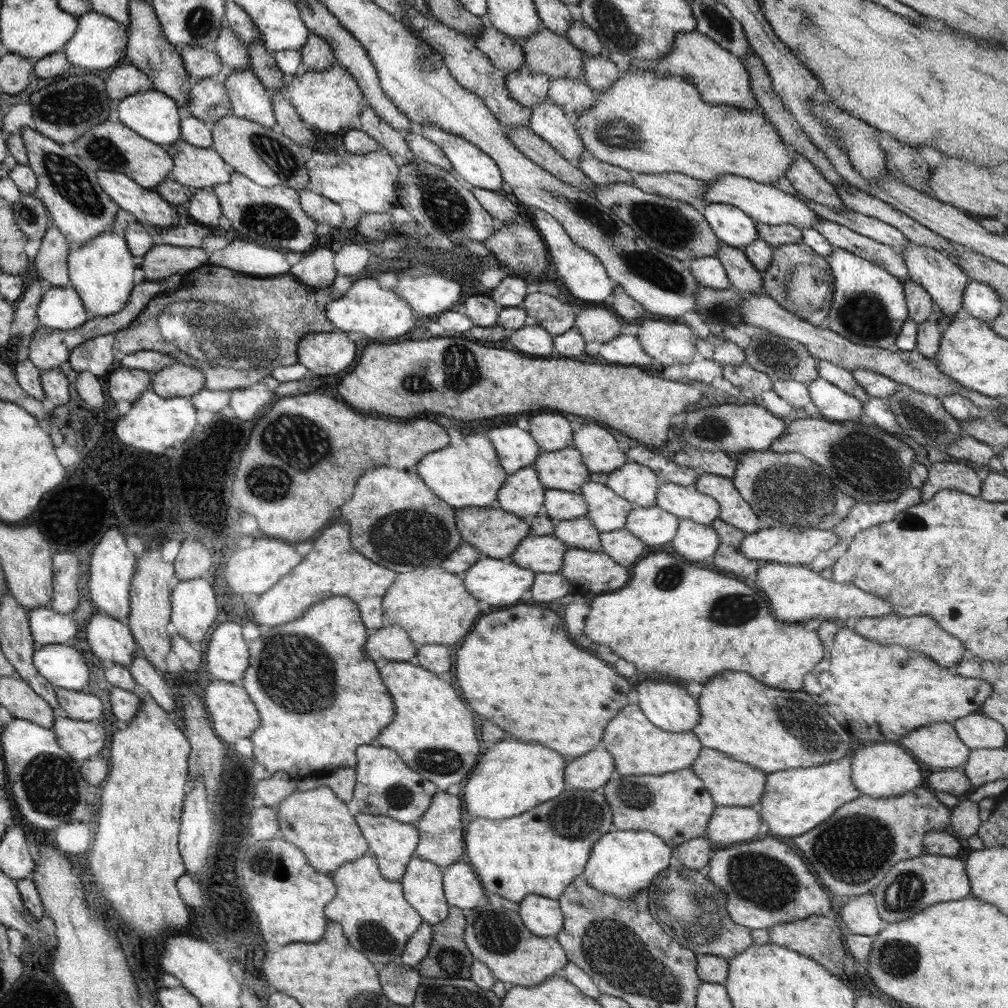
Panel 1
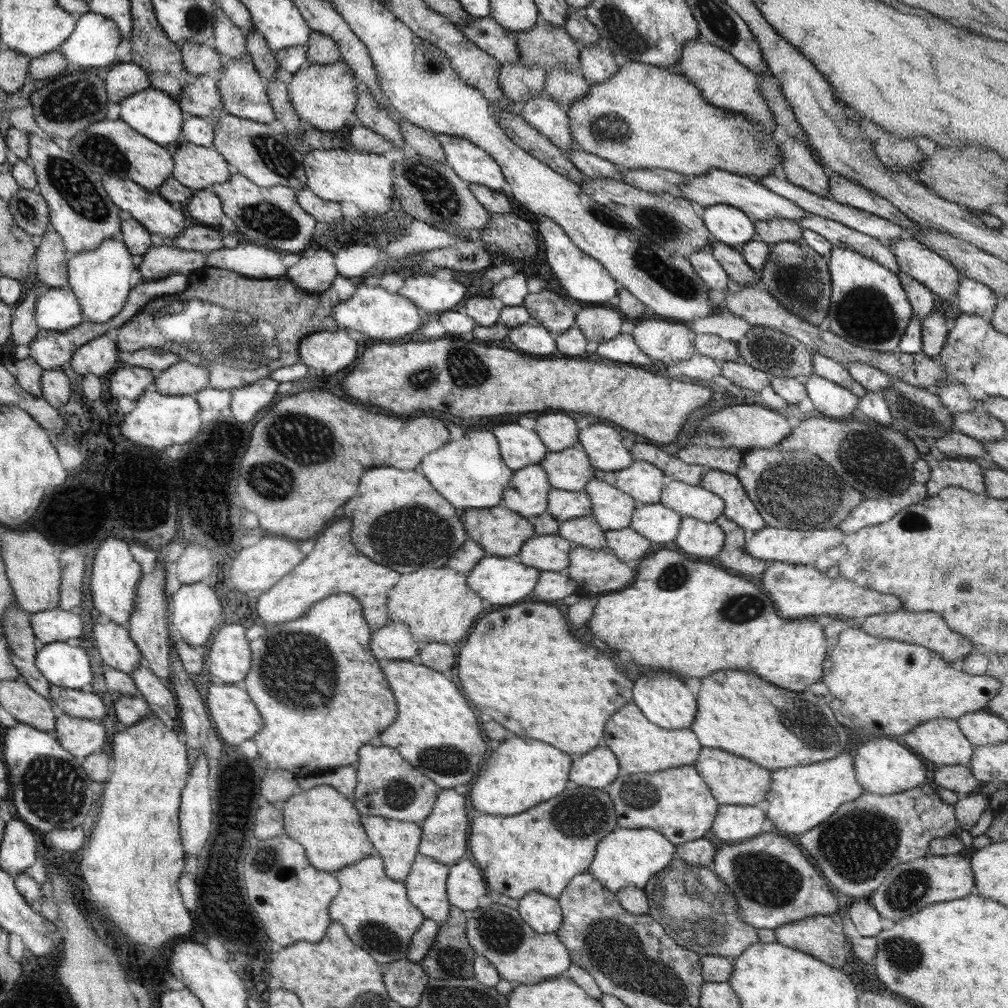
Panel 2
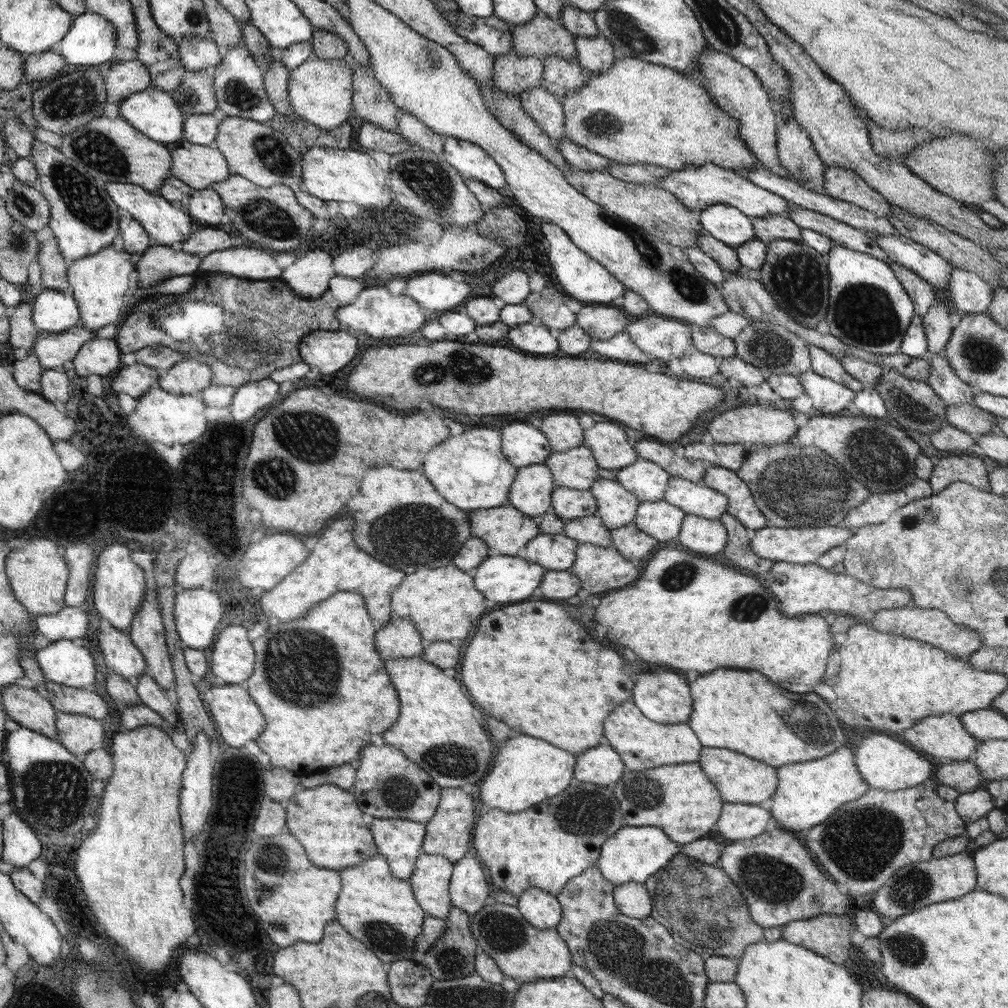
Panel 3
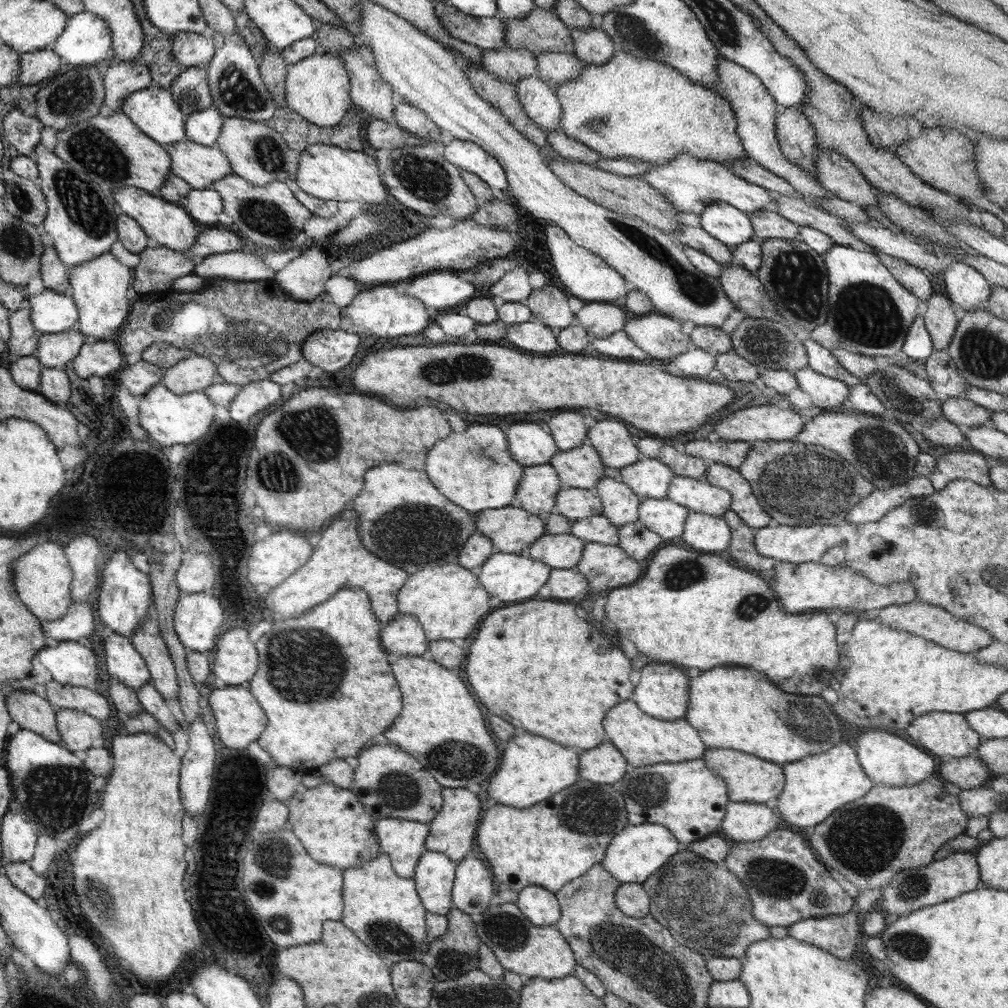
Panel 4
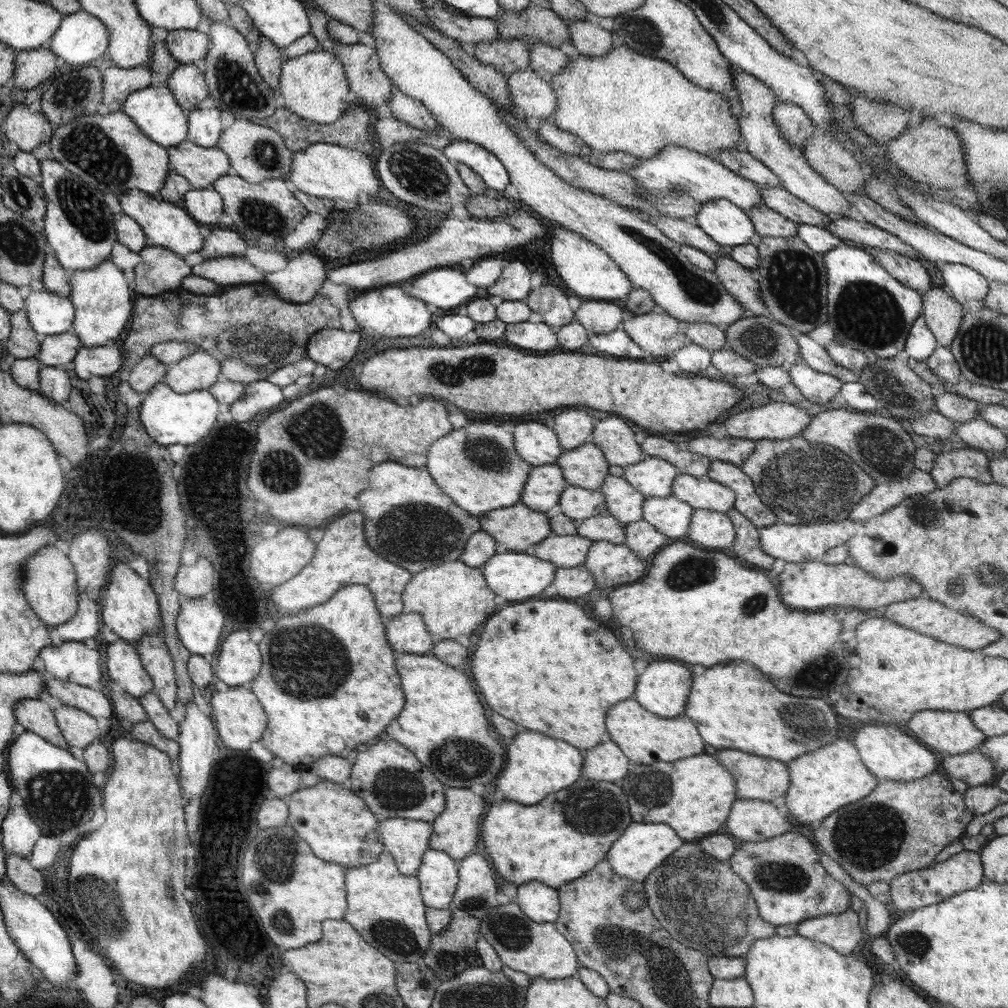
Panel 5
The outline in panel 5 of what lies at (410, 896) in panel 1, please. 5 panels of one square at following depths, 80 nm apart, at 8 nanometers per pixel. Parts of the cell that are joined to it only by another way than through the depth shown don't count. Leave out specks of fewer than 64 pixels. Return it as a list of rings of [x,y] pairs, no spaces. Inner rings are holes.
[[[429,849],[416,877],[421,882],[421,895],[427,907],[438,910],[452,908],[460,880],[460,862],[450,858],[446,851]]]

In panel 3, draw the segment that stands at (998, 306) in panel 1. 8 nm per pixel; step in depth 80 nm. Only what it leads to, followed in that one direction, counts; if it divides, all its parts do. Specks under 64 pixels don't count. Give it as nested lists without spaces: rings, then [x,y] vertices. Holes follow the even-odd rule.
[[[953,267],[948,290],[956,309],[965,314],[988,314],[995,291],[977,274],[956,267]]]

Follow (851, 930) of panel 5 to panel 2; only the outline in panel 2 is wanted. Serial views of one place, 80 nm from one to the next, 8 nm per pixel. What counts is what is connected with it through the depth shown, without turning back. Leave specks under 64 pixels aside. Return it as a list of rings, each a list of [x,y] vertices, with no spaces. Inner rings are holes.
[[[838,914],[826,916],[816,915],[813,917],[803,918],[799,921],[786,923],[774,929],[776,940],[784,946],[793,947],[801,950],[820,962],[825,962],[828,966],[842,968],[846,964],[848,954],[850,954],[849,939],[844,934],[842,927],[842,918]]]

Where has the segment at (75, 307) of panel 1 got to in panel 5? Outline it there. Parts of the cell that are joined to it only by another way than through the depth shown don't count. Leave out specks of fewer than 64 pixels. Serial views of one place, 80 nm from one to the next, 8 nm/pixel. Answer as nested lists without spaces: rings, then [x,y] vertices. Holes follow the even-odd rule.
[[[32,290],[25,304],[29,322],[37,334],[52,336],[74,331],[76,310],[69,297],[48,290]]]

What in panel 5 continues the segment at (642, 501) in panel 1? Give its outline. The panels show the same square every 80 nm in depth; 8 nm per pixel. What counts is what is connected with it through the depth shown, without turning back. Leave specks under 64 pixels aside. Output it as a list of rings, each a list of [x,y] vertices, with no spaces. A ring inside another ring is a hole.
[[[649,456],[638,465],[625,466],[623,469],[624,478],[646,499],[670,496],[674,478],[679,475],[678,469],[670,462]]]

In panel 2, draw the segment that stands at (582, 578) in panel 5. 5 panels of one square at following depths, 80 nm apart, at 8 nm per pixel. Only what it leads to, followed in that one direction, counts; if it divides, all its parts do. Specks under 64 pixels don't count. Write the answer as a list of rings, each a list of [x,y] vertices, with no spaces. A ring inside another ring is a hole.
[[[541,571],[537,586],[528,600],[534,602],[562,602],[563,598],[575,594],[579,583],[565,572]]]

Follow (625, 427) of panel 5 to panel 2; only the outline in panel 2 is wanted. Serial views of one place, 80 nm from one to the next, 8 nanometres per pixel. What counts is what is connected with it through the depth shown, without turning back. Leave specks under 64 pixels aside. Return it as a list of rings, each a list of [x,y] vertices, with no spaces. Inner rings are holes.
[[[601,423],[584,425],[578,447],[587,451],[593,466],[598,470],[624,470],[636,461],[632,453],[624,447],[620,433]]]

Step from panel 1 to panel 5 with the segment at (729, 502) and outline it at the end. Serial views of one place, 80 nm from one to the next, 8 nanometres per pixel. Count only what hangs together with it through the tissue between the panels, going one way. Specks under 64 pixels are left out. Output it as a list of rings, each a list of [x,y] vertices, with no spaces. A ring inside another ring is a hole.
[[[712,461],[706,478],[731,488],[736,493],[733,507],[754,526],[767,527],[777,522],[777,515],[760,500],[753,482],[742,472],[741,467]]]

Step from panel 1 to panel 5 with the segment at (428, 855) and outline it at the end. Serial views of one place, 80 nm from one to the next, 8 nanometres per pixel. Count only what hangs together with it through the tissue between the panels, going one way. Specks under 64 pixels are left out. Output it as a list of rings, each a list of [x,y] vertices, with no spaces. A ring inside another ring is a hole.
[[[445,787],[445,796],[446,810],[432,822],[433,836],[429,839],[429,848],[446,851],[450,858],[461,862],[475,851],[480,836],[480,822],[486,812],[486,800],[466,788]]]

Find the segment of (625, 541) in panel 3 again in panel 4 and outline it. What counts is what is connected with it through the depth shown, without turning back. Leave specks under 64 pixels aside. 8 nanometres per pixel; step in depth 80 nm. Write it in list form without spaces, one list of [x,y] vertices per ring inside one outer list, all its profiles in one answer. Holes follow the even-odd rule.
[[[639,520],[619,527],[617,545],[638,562],[646,560],[662,542],[664,539],[659,534],[648,530]]]

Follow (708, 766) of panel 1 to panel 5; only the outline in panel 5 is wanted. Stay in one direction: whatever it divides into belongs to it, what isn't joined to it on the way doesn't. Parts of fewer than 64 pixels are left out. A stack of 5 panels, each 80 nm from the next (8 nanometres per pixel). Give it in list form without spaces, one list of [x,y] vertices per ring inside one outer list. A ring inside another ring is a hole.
[[[719,749],[713,751],[718,762],[730,771],[735,780],[736,799],[756,800],[770,803],[789,789],[790,779],[787,763],[772,758],[762,758],[741,750]]]

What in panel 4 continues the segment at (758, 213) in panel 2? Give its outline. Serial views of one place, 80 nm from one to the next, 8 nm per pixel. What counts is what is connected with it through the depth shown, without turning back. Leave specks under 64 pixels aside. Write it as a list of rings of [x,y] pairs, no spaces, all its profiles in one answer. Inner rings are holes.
[[[686,152],[671,158],[670,162],[653,165],[650,170],[641,174],[640,178],[662,193],[679,213],[693,212],[699,215],[705,206],[722,201],[749,215],[772,207],[775,202],[769,190],[736,176],[728,166],[705,158],[694,158]]]

